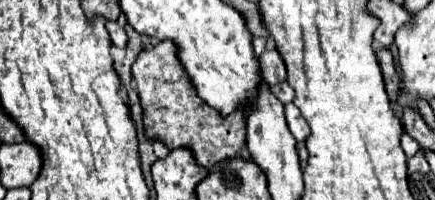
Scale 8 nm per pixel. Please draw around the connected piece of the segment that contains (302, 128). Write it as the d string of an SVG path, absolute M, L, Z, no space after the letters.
M292 102L284 104L284 116L286 116L286 124L288 124L292 136L294 136L298 142L306 140L308 134L310 134L310 126L306 124L306 120L304 120L302 114L300 114L300 110L298 110Z

